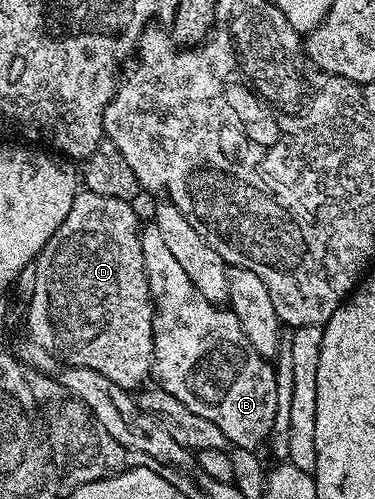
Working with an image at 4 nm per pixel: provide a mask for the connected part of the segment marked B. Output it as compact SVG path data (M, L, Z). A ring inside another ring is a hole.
M144 225L140 228L142 241L142 261L146 269L146 277L152 294L154 314L152 332L154 333L154 357L152 358L152 374L155 386L161 387L170 397L178 397L190 413L198 413L198 417L206 417L206 421L214 421L222 433L226 433L232 447L259 448L259 443L269 438L274 425L274 413L278 409L278 401L282 391L276 384L276 371L273 364L260 356L246 341L246 333L242 333L242 325L238 317L230 309L211 303L198 289L194 289L194 281L186 277L182 265L174 261L170 249L162 241L162 233L158 233L155 225Z

